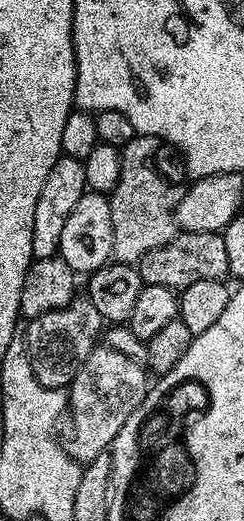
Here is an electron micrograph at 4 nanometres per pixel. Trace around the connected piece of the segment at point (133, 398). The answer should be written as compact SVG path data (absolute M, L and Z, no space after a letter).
M105 344L95 346L88 360L84 360L68 387L70 442L65 443L65 448L77 462L85 464L96 460L96 456L107 453L113 446L120 428L124 428L124 420L128 420L144 400L148 389L145 373L143 363Z

